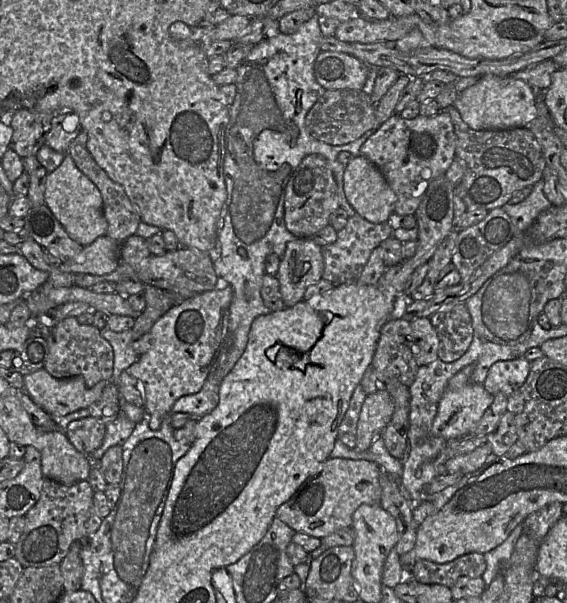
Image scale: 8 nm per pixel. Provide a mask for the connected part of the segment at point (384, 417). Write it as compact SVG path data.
M385 389L366 396L356 432L357 451L367 450L377 437L381 437L382 430L390 422L394 412L394 402Z

